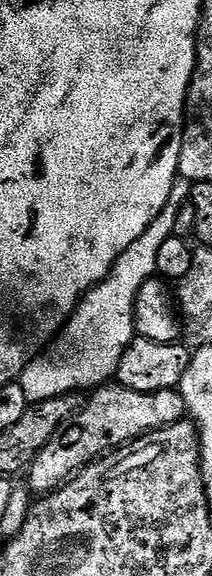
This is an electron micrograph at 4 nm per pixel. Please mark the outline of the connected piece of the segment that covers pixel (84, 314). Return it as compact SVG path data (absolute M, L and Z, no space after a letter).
M154 225L150 229L146 229L146 233L142 233L142 237L138 237L138 241L134 241L134 245L130 245L130 249L126 249L126 253L122 253L122 257L118 257L118 261L112 266L111 273L97 287L93 287L92 290L85 293L76 307L75 313L68 318L63 331L52 340L47 350L37 355L24 368L18 381L26 393L29 404L56 399L60 395L80 393L85 390L83 387L95 389L107 384L115 376L118 361L134 338L138 289L142 289L146 280L156 275L158 249L174 234L173 228L160 226Z

